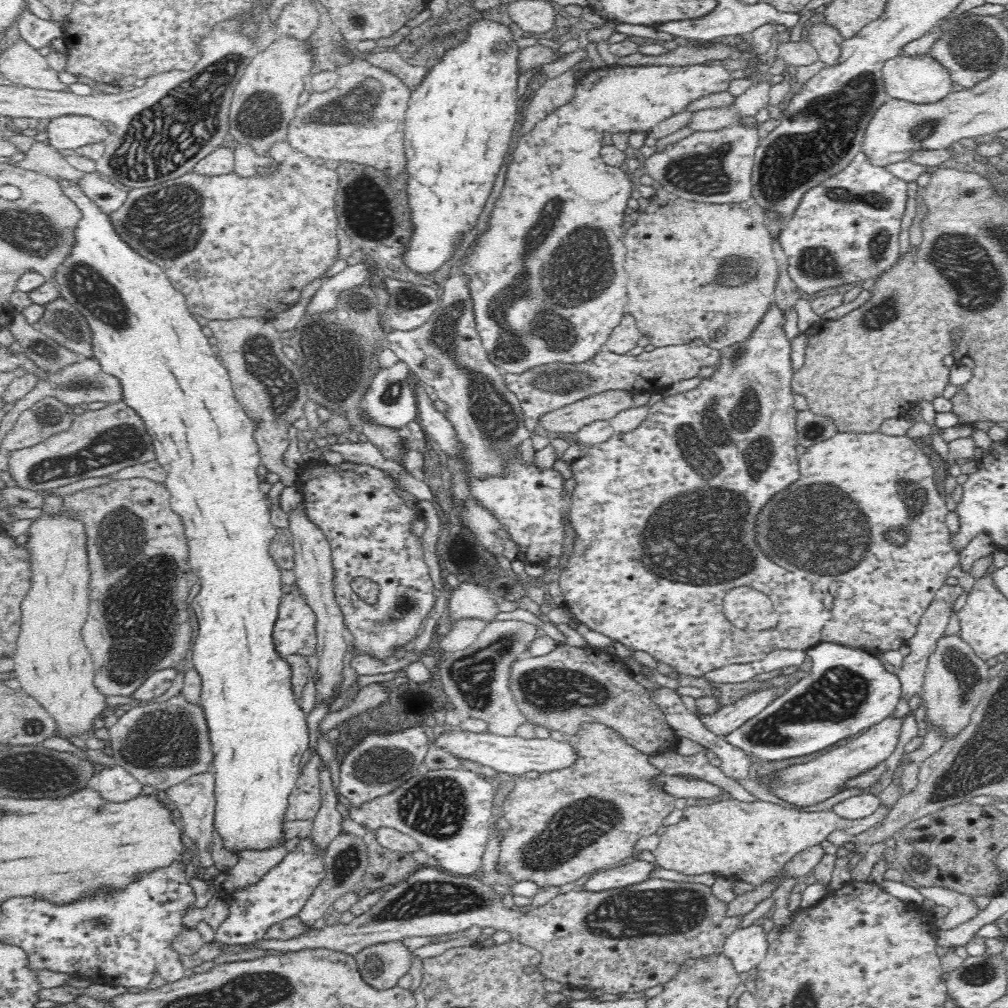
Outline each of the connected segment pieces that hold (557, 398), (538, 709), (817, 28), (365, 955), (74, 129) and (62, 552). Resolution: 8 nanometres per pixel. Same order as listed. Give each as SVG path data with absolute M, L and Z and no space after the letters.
M694 339L678 346L662 346L650 352L644 351L639 356L614 354L603 349L598 356L582 365L541 366L526 373L508 373L504 378L506 387L520 399L525 425L532 431L544 414L586 398L587 395L608 389L624 389L632 394L638 391L660 392L673 382L699 376L700 367L717 365L718 357L719 350L706 346L700 339Z
M558 645L542 656L523 656L512 662L509 689L517 708L531 723L547 729L559 729L566 737L573 735L583 722L610 724L626 743L643 753L672 752L678 737L653 703L642 678L632 675L616 655L601 648Z
M824 23L809 26L808 31L810 35L808 42L817 51L819 60L827 66L837 66L841 56L842 42L845 42L838 31Z
M400 941L372 945L352 955L364 983L377 990L395 988L413 962L411 952Z
M63 114L49 118L45 126L48 143L58 152L68 152L94 142L107 142L111 136L106 124L94 117Z
M64 508L60 512L56 512L56 514L40 514L38 518L32 519L32 524L30 524L30 528L28 528L27 540L24 546L26 546L26 551L28 551L28 555L30 555L30 565L31 565L31 579L30 579L30 588L26 593L26 596L22 599L20 603L20 632L17 638L17 647L13 652L12 657L15 662L14 671L16 672L16 678L19 680L21 684L21 688L24 693L33 696L47 711L52 718L56 721L56 734L67 737L67 734L77 734L78 736L83 737L84 739L89 736L94 736L94 733L87 733L87 730L90 728L94 718L96 718L96 714L98 714L105 706L104 696L94 684L94 661L91 657L90 651L84 642L82 636L82 630L84 624L86 624L88 619L88 612L90 608L90 569L89 569L89 557L87 556L87 536L86 536L86 528L82 523L80 518L77 516L71 516L71 514L67 514L64 511Z

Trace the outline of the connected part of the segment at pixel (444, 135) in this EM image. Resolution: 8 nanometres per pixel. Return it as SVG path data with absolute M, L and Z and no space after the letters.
M491 18L472 20L462 44L446 50L420 86L411 90L405 112L404 144L408 156L408 196L416 230L405 262L415 271L432 272L448 260L452 244L462 232L475 226L482 214L484 200L492 192L494 174L498 174L504 164L519 112L517 81L521 70L518 64L521 48L516 44L517 40L502 22L494 22Z

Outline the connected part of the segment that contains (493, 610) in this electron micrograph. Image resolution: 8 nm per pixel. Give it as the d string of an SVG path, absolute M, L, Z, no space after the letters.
M460 584L448 598L447 614L451 622L460 618L480 618L491 623L499 613L493 602L496 592L478 584Z

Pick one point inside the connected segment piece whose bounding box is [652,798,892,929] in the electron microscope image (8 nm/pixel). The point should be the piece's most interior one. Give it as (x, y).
(752, 842)

